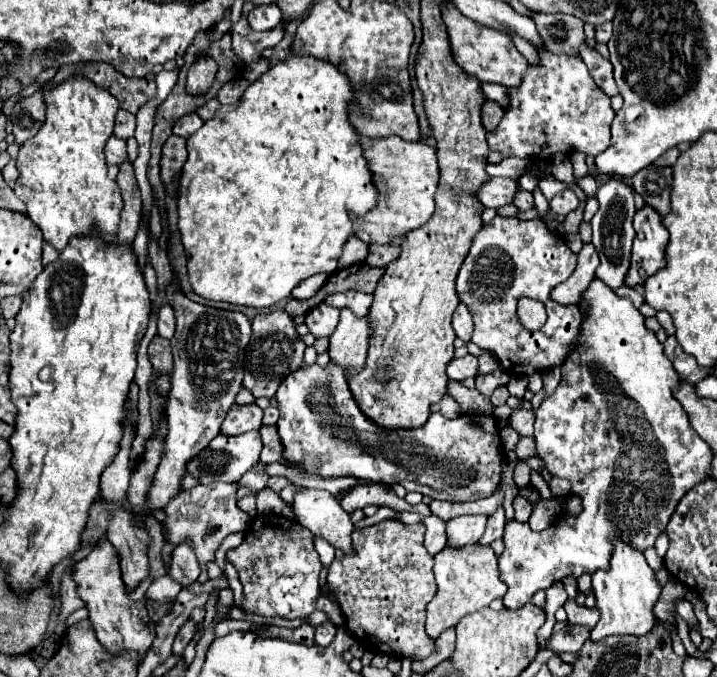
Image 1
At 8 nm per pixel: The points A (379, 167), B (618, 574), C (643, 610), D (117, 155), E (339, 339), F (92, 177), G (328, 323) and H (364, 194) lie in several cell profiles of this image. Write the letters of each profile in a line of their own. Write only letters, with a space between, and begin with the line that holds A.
A
B C
D
E
F
G
H

